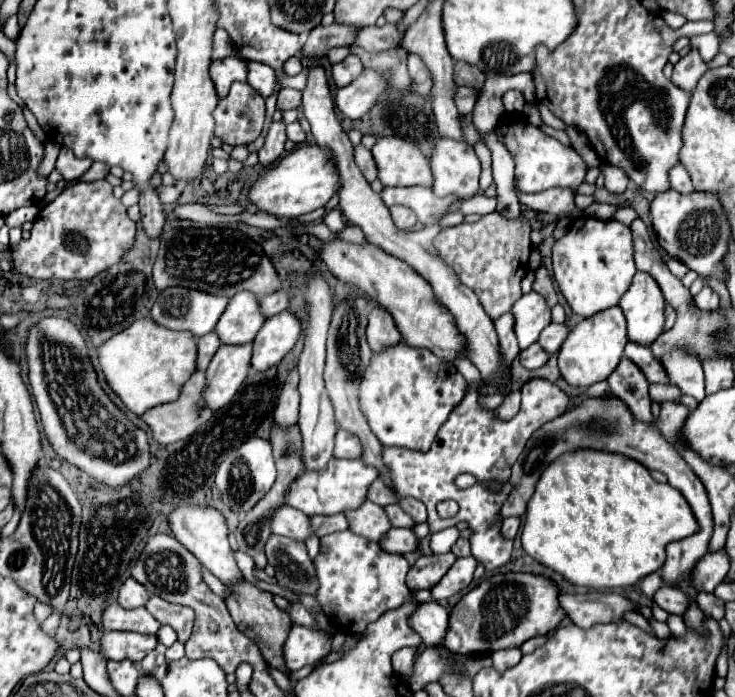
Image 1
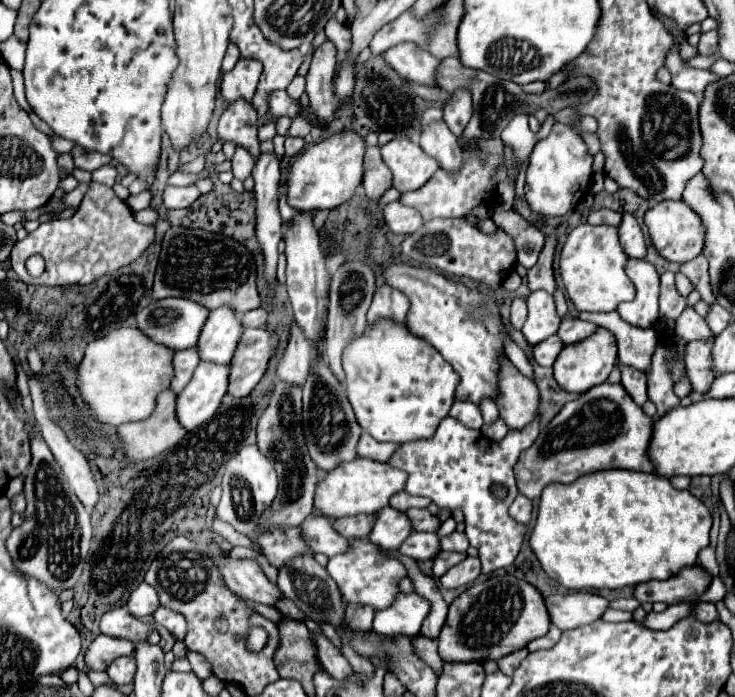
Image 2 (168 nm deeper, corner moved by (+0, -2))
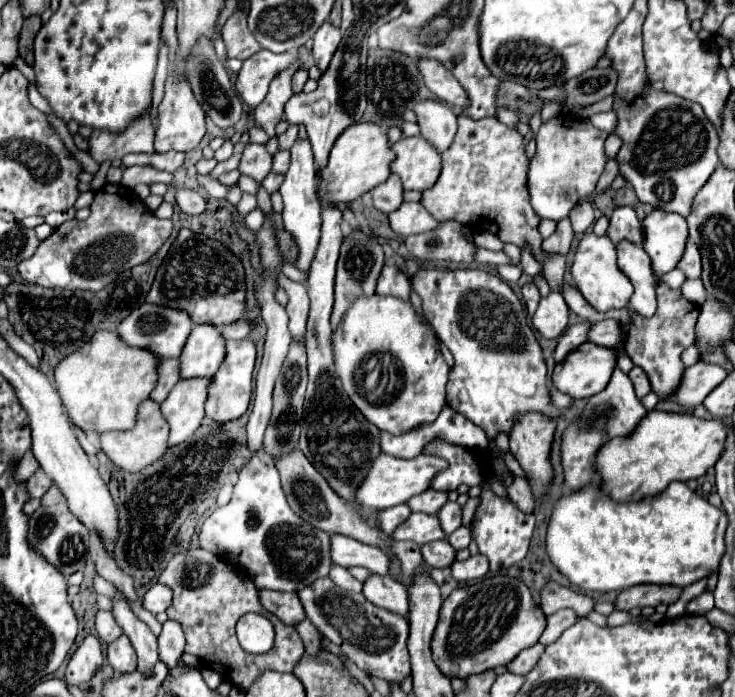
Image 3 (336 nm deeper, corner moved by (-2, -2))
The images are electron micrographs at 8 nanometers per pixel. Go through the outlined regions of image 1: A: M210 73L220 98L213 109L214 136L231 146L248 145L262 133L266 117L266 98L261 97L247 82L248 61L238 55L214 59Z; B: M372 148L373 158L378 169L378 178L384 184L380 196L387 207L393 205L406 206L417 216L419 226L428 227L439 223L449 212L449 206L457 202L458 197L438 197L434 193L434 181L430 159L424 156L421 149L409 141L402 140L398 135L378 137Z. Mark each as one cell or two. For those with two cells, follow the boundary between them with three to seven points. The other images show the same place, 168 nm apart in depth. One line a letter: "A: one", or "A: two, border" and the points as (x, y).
A: two, border (246, 82), (235, 81), (229, 87), (225, 96), (220, 99)
B: two, border (431, 186), (407, 186), (384, 187)

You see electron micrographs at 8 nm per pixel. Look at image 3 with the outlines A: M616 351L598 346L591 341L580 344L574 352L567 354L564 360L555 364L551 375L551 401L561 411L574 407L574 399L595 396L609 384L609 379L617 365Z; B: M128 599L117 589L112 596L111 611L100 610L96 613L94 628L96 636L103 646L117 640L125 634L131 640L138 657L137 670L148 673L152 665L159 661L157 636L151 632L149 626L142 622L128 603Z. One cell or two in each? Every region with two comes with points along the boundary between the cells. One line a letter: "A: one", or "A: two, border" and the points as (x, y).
A: two, border (551, 388), (558, 389), (574, 398)
B: two, border (110, 611), (115, 623), (123, 633)

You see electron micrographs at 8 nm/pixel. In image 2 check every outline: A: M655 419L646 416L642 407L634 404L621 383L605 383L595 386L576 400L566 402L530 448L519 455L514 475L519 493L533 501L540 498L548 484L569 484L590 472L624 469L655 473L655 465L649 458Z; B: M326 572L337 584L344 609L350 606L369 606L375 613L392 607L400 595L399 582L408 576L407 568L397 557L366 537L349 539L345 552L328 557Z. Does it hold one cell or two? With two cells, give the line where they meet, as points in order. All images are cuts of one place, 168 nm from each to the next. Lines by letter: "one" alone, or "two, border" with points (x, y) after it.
A: one
B: one

